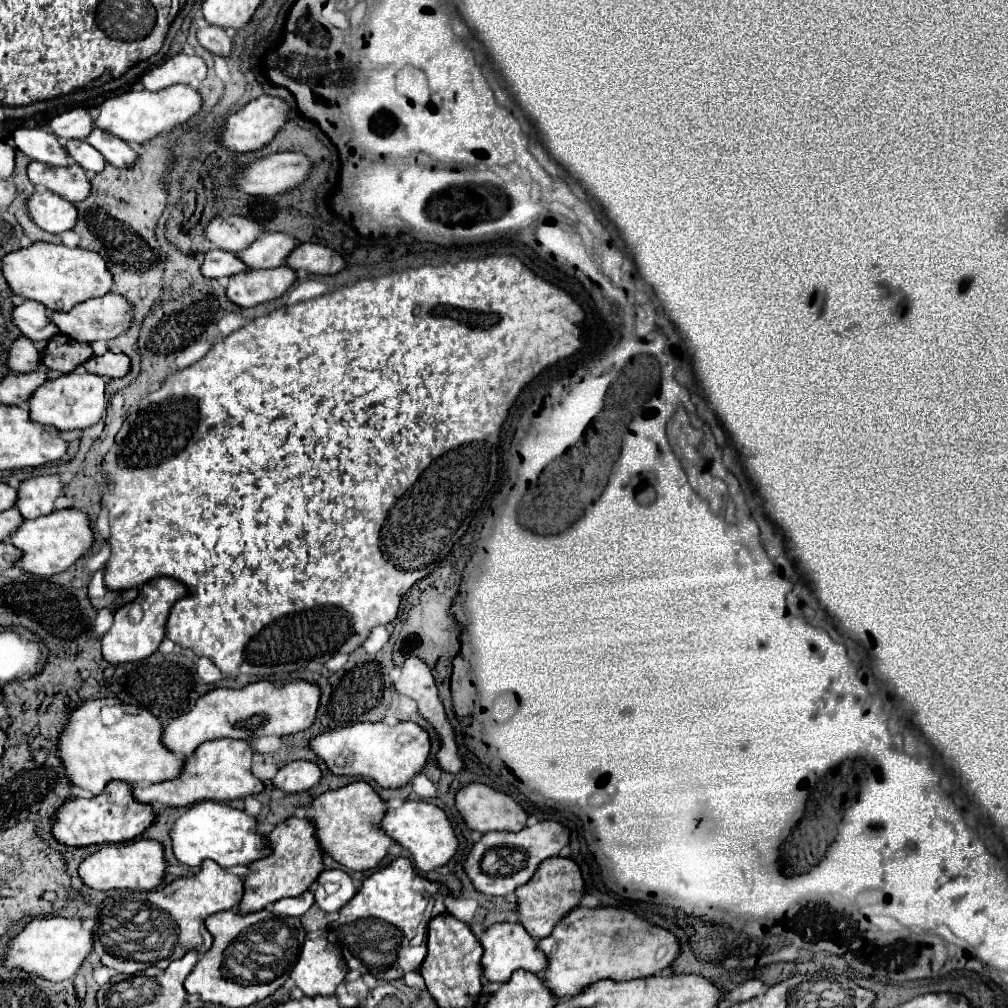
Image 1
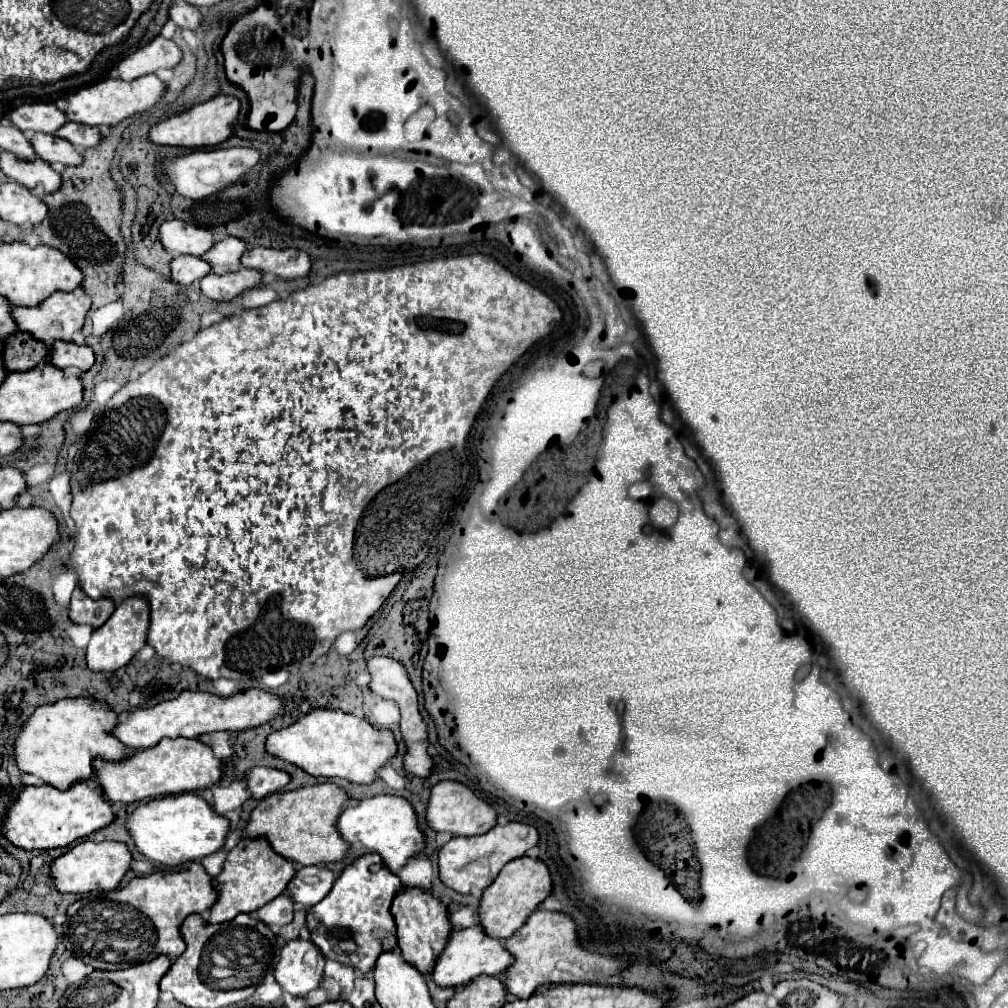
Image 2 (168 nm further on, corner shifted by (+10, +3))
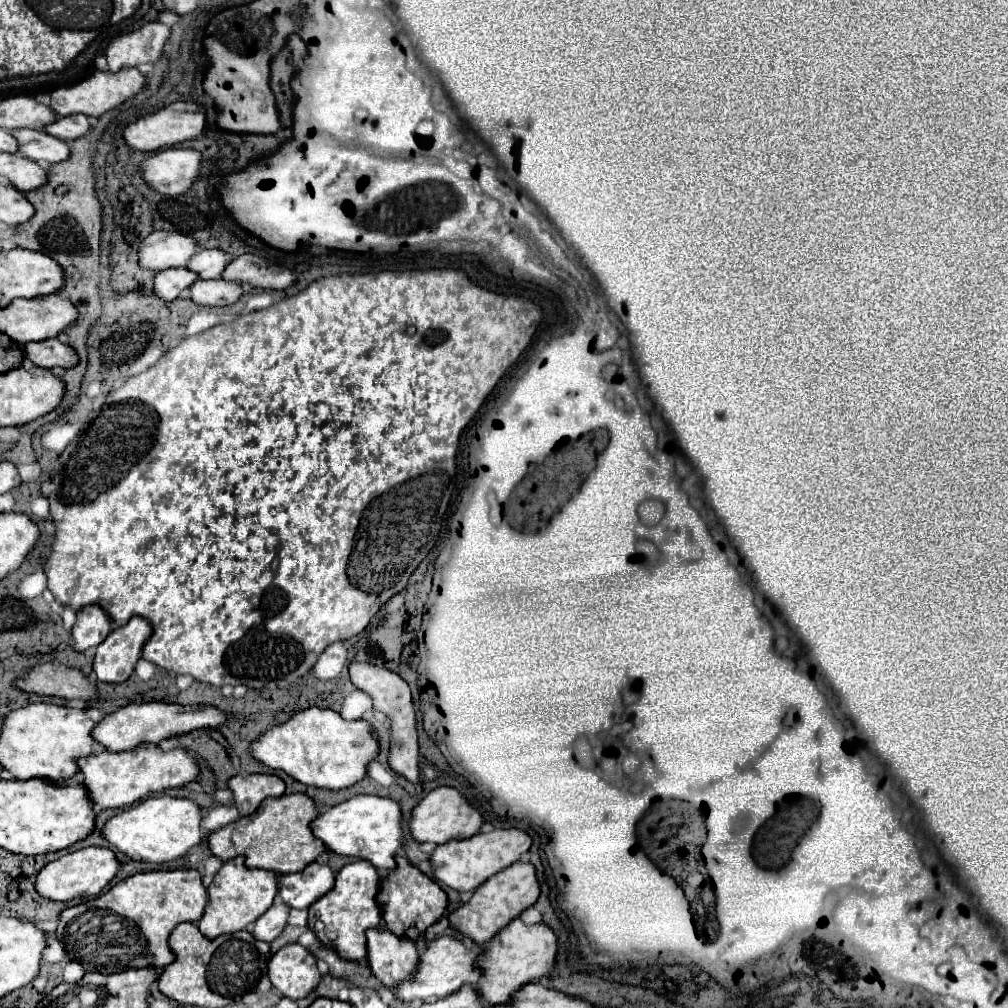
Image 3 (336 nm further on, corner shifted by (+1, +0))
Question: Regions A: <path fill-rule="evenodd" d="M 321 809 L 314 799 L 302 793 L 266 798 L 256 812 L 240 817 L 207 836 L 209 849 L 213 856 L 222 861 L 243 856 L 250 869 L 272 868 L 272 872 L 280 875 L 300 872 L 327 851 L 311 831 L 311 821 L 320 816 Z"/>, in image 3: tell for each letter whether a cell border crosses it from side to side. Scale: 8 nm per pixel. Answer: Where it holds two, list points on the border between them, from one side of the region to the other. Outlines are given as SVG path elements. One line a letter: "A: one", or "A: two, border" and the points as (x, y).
A: one

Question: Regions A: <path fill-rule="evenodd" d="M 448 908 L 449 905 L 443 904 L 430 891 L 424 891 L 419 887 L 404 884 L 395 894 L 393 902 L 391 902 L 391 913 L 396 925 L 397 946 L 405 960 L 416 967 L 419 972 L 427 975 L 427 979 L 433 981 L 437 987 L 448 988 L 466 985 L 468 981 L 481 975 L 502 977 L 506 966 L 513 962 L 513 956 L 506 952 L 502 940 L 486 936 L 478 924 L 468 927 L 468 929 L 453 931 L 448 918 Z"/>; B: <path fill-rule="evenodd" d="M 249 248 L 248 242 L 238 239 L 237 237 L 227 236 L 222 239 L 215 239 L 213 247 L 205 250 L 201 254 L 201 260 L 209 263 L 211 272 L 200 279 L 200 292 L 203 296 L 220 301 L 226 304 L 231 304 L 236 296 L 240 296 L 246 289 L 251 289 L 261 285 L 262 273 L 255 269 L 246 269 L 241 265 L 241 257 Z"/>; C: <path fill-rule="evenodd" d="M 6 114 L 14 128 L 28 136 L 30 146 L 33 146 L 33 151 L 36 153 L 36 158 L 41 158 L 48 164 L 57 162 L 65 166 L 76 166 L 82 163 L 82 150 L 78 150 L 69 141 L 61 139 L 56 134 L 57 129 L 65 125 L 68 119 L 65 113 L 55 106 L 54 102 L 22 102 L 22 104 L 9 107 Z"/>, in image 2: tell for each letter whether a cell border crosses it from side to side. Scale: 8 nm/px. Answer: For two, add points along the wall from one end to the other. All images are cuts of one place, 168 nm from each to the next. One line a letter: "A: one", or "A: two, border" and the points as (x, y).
A: two, border (452, 930), (448, 935), (446, 943), (436, 955), (432, 969), (427, 975)
B: two, border (241, 265), (237, 270), (223, 274), (211, 272)
C: two, border (55, 134), (37, 131), (32, 132), (28, 136)

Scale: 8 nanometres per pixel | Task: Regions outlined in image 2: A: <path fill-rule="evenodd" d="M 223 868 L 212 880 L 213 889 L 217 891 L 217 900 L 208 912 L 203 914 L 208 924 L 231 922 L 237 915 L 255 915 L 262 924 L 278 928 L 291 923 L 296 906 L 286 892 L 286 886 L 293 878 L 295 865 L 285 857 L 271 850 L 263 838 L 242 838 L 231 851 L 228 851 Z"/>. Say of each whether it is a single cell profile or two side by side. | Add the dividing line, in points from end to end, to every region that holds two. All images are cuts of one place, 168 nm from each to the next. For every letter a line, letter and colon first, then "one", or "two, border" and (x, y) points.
A: two, border (285, 892), (283, 891), (264, 904), (255, 914)

